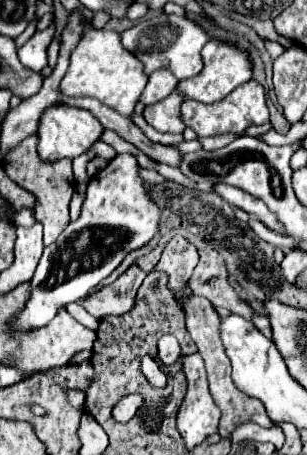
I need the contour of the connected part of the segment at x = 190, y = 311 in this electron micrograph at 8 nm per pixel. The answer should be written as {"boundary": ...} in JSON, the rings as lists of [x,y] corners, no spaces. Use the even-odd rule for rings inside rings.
{"boundary":[[[189,295],[189,297],[181,297],[183,305],[191,305],[191,307],[183,307],[185,311],[185,321],[187,321],[187,331],[191,335],[191,339],[195,341],[195,345],[199,347],[199,353],[205,361],[207,367],[207,379],[209,379],[209,391],[213,401],[217,403],[217,407],[221,409],[221,423],[219,423],[219,435],[231,435],[235,431],[237,425],[241,423],[259,423],[263,427],[271,427],[271,419],[265,413],[265,407],[259,399],[253,399],[245,393],[241,393],[233,379],[231,379],[231,363],[227,361],[223,343],[219,339],[219,325],[221,325],[221,317],[215,313],[213,305],[205,299],[205,297],[197,297],[197,295]],[[197,303],[201,303],[197,307]]]}

